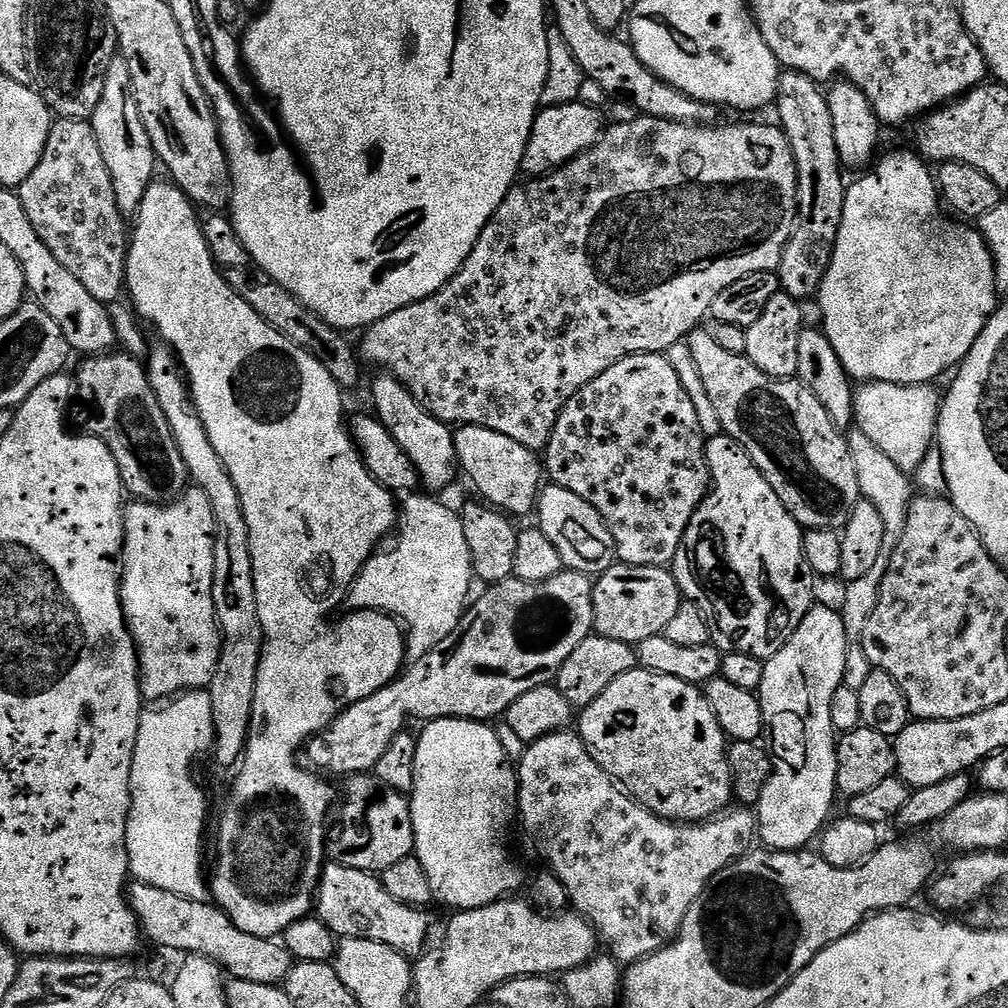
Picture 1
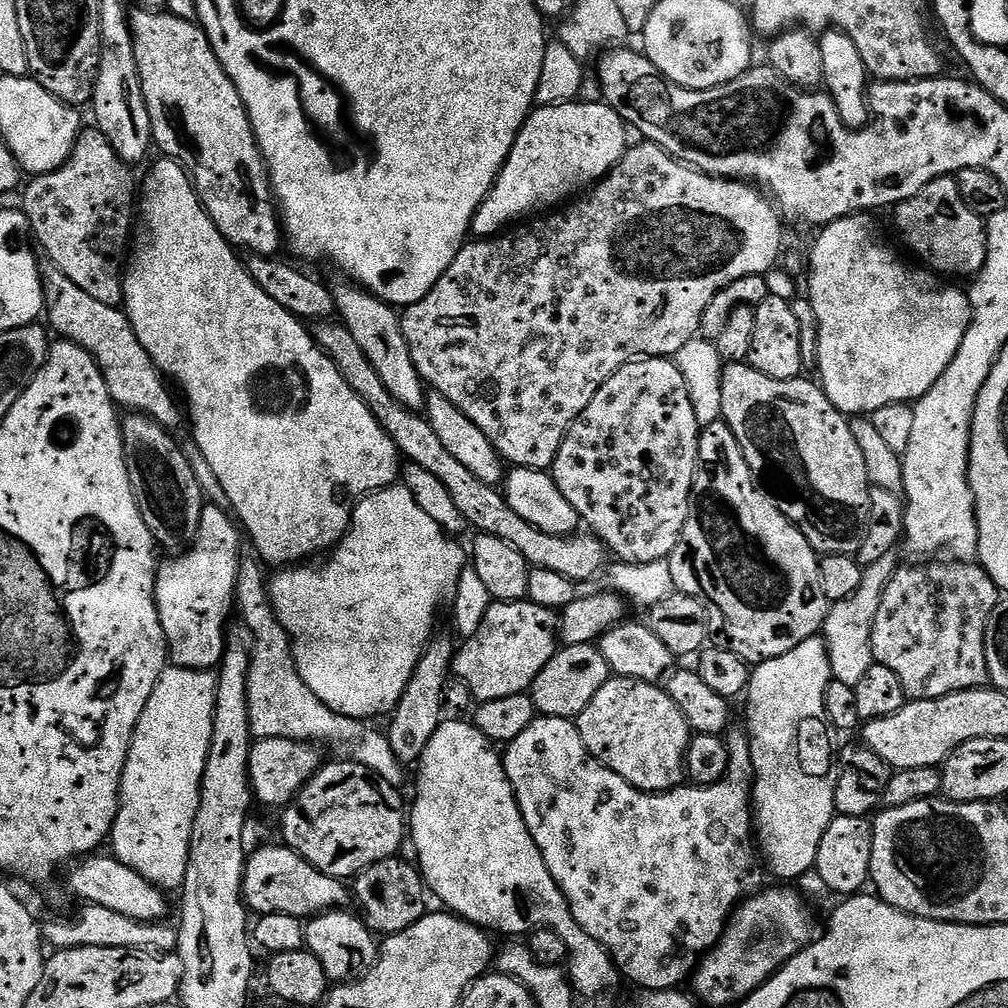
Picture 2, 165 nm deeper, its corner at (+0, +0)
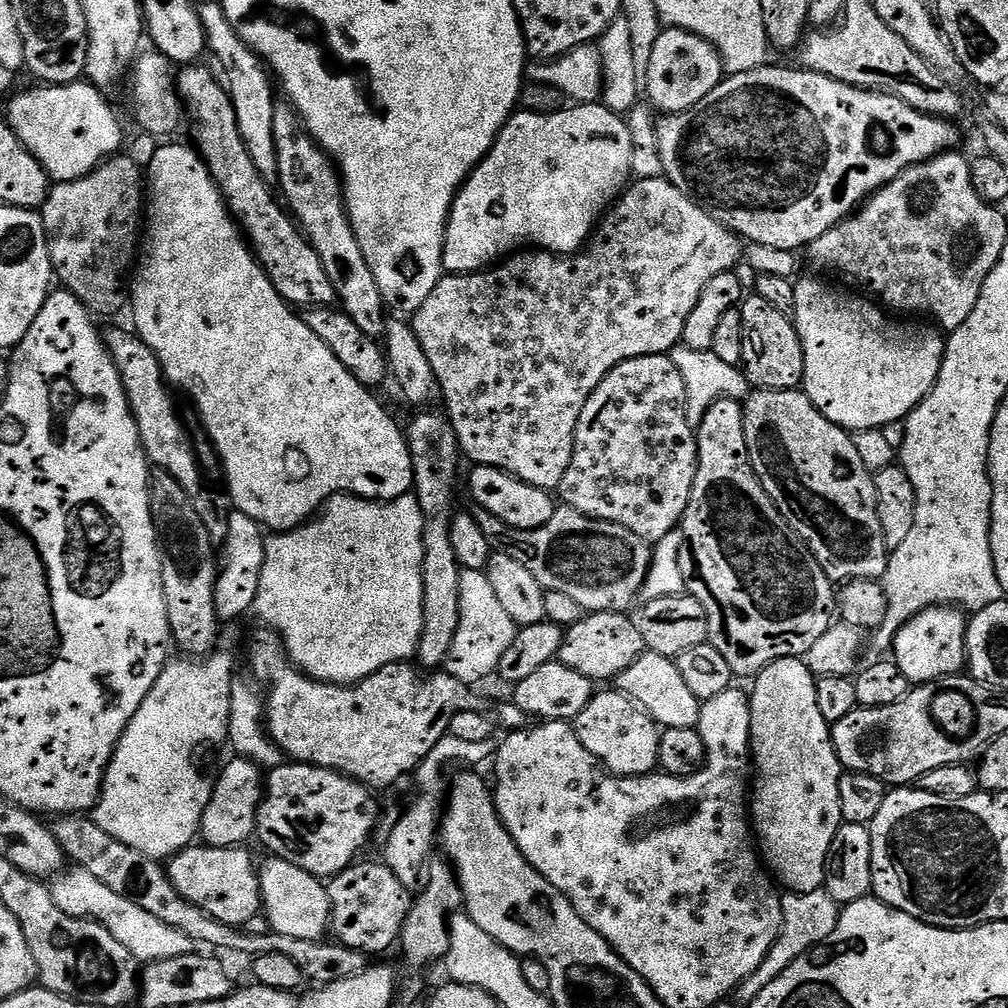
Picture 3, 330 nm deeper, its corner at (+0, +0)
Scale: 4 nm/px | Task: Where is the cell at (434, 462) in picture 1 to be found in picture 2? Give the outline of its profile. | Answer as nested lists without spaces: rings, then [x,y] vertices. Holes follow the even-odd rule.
[[[339,279],[330,284],[339,319],[350,330],[350,334],[354,334],[366,358],[370,358],[370,366],[374,366],[378,378],[382,378],[386,390],[390,390],[390,394],[394,394],[402,406],[420,412],[426,404],[426,385],[414,366],[414,358],[410,358],[410,346],[406,346],[397,309],[377,298],[373,292],[367,292],[359,284]]]

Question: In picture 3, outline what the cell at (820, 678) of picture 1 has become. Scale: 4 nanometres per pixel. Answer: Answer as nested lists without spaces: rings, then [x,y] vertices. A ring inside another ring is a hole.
[[[791,656],[785,660],[775,660],[769,668],[765,668],[759,676],[755,677],[756,689],[751,689],[750,699],[752,702],[752,747],[750,749],[751,759],[754,761],[754,768],[760,771],[760,781],[754,784],[754,799],[750,804],[750,824],[754,829],[755,839],[758,841],[758,852],[766,865],[767,871],[777,881],[784,880],[789,893],[808,892],[819,889],[824,882],[824,863],[826,854],[830,850],[830,842],[834,842],[834,834],[839,830],[842,823],[840,819],[840,803],[838,802],[838,782],[842,775],[840,759],[832,745],[832,729],[822,718],[818,710],[818,694],[816,693],[817,677],[813,676],[803,659]]]

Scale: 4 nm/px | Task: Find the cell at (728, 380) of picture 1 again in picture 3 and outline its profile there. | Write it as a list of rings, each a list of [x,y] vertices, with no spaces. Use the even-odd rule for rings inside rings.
[[[752,390],[743,405],[748,462],[782,518],[786,518],[792,531],[824,567],[824,573],[836,582],[880,580],[888,565],[890,550],[878,518],[874,473],[862,463],[851,435],[830,423],[802,390]]]

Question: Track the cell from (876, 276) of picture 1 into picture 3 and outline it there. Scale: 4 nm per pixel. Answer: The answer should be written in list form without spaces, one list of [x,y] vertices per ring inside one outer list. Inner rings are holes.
[[[808,276],[795,281],[794,323],[804,351],[802,391],[826,419],[849,433],[901,423],[930,394],[944,361],[946,336],[928,324],[899,324],[875,299],[839,292]]]

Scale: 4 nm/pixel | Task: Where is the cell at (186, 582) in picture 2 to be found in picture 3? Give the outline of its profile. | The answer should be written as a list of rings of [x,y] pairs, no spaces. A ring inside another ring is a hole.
[[[235,510],[229,511],[228,537],[222,541],[224,556],[222,552],[222,567],[216,577],[216,615],[220,617],[221,621],[236,620],[243,612],[246,612],[246,614],[252,612],[252,603],[258,594],[258,578],[262,578],[262,562],[266,558],[265,539],[265,529],[256,524],[254,518]]]

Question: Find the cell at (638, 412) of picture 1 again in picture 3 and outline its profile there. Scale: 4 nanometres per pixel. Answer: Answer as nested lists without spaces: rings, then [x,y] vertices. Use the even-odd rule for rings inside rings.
[[[671,355],[639,356],[619,364],[610,374],[606,374],[604,381],[590,394],[582,414],[578,418],[576,437],[572,447],[570,466],[566,466],[566,474],[562,478],[558,489],[558,496],[567,507],[577,508],[584,516],[595,520],[605,520],[618,526],[626,526],[638,538],[655,542],[665,538],[666,534],[681,527],[684,511],[690,498],[690,490],[694,486],[694,474],[698,466],[698,446],[696,445],[696,429],[690,426],[690,418],[686,418],[686,382],[682,382],[682,374],[678,374],[678,366],[674,366]]]

